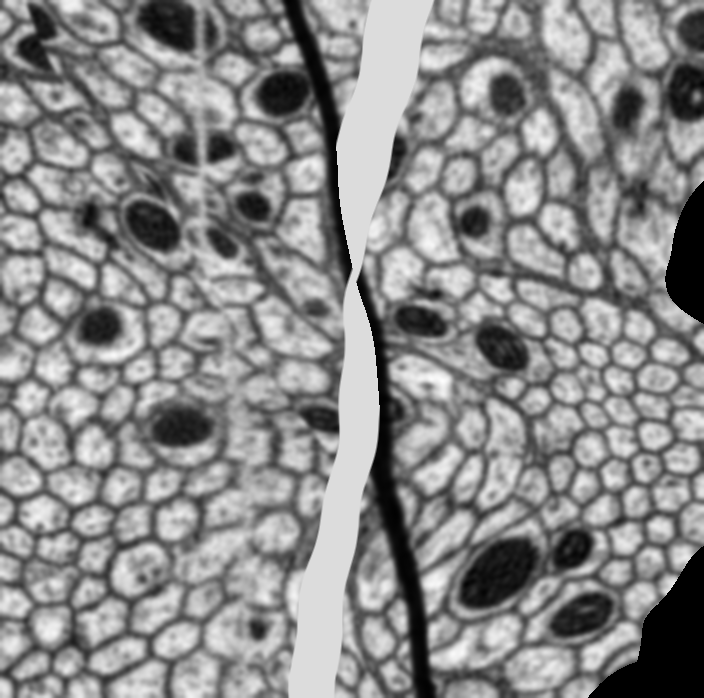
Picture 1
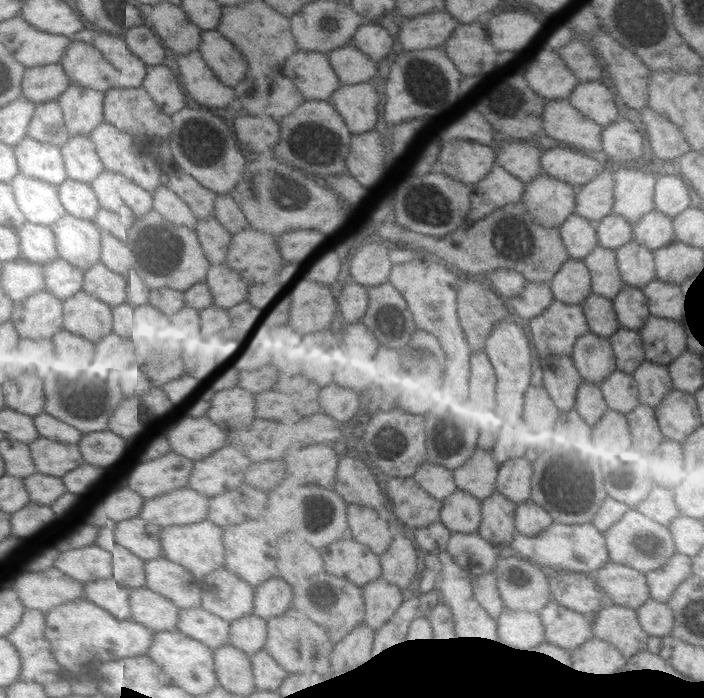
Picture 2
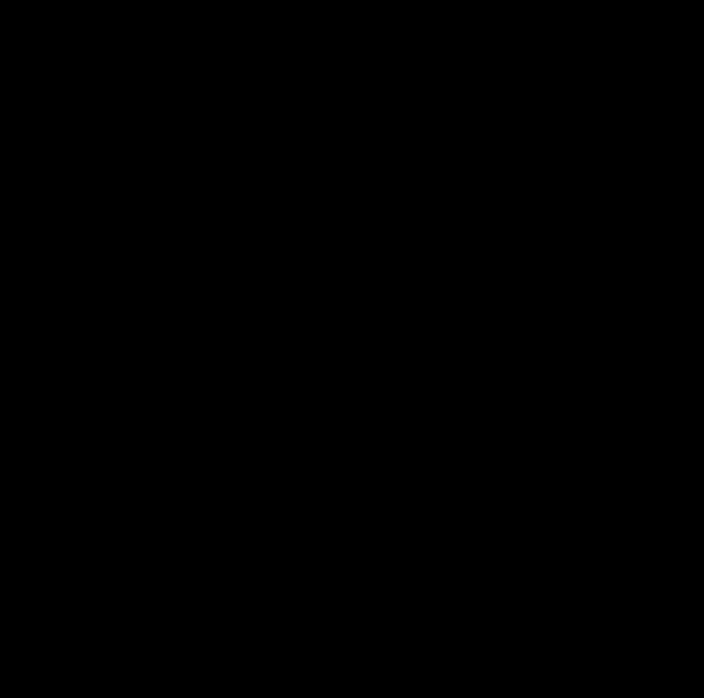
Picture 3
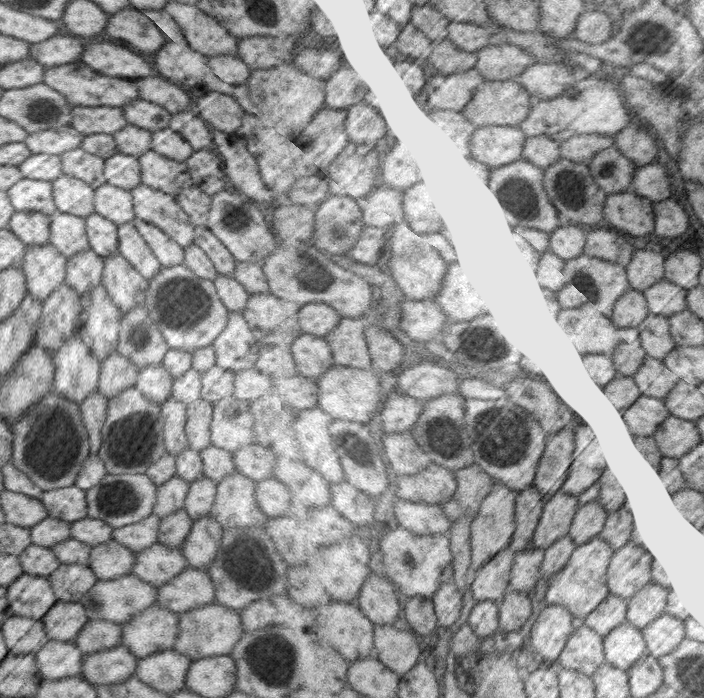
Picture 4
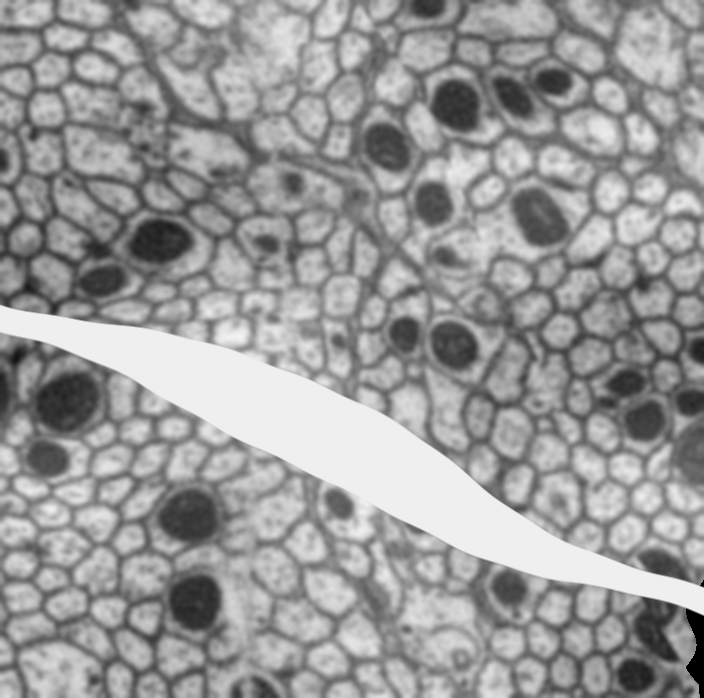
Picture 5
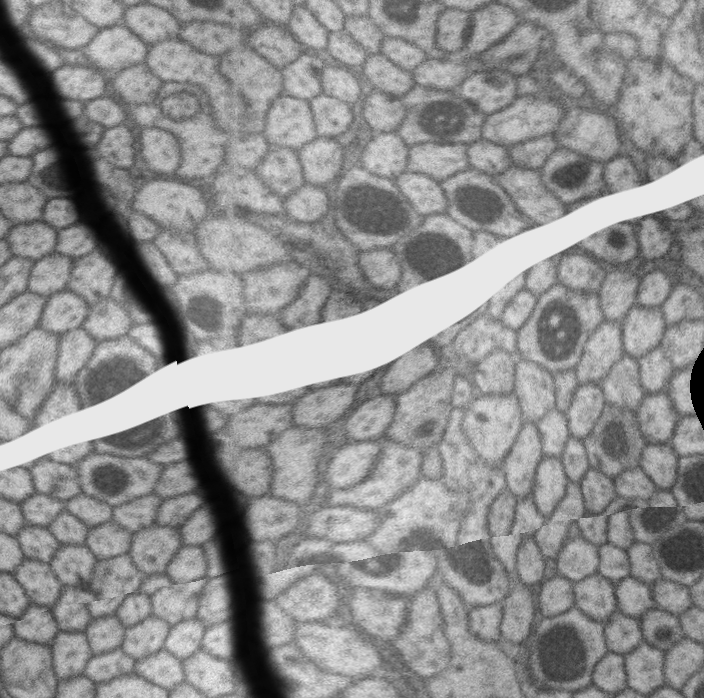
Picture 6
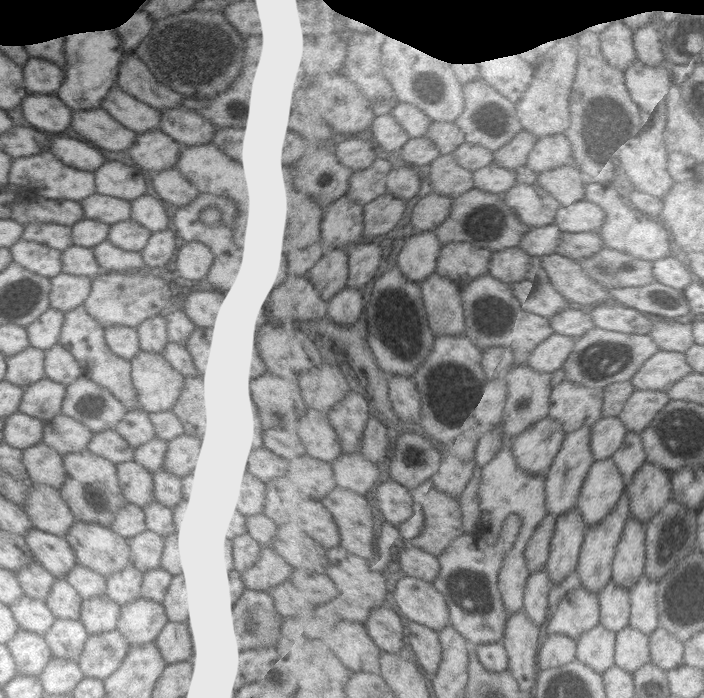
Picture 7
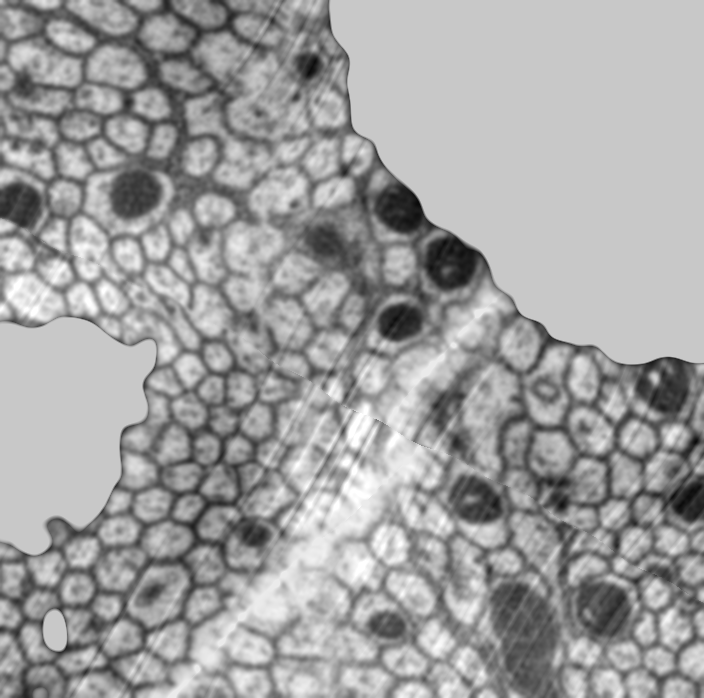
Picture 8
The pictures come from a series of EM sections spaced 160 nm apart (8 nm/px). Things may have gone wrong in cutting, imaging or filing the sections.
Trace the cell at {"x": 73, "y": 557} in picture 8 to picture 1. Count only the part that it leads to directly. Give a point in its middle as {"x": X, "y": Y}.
{"x": 10, "y": 602}

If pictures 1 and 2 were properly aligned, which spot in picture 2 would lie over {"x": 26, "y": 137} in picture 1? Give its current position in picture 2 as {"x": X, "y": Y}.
{"x": 94, "y": 98}

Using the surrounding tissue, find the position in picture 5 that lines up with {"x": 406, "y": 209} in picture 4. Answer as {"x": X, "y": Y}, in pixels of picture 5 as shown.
{"x": 405, "y": 129}

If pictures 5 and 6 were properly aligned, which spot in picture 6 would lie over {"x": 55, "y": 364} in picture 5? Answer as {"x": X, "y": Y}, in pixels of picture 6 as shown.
{"x": 108, "y": 346}

